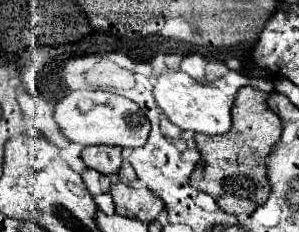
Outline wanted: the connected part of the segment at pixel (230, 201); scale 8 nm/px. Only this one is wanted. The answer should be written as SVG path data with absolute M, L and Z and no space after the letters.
M245 86L237 92L235 106L231 108L233 126L229 132L219 136L195 134L201 160L191 174L191 186L211 194L217 200L219 208L227 214L253 214L255 208L265 204L269 198L265 160L271 152L271 146L281 138L281 120L265 100L265 92Z

